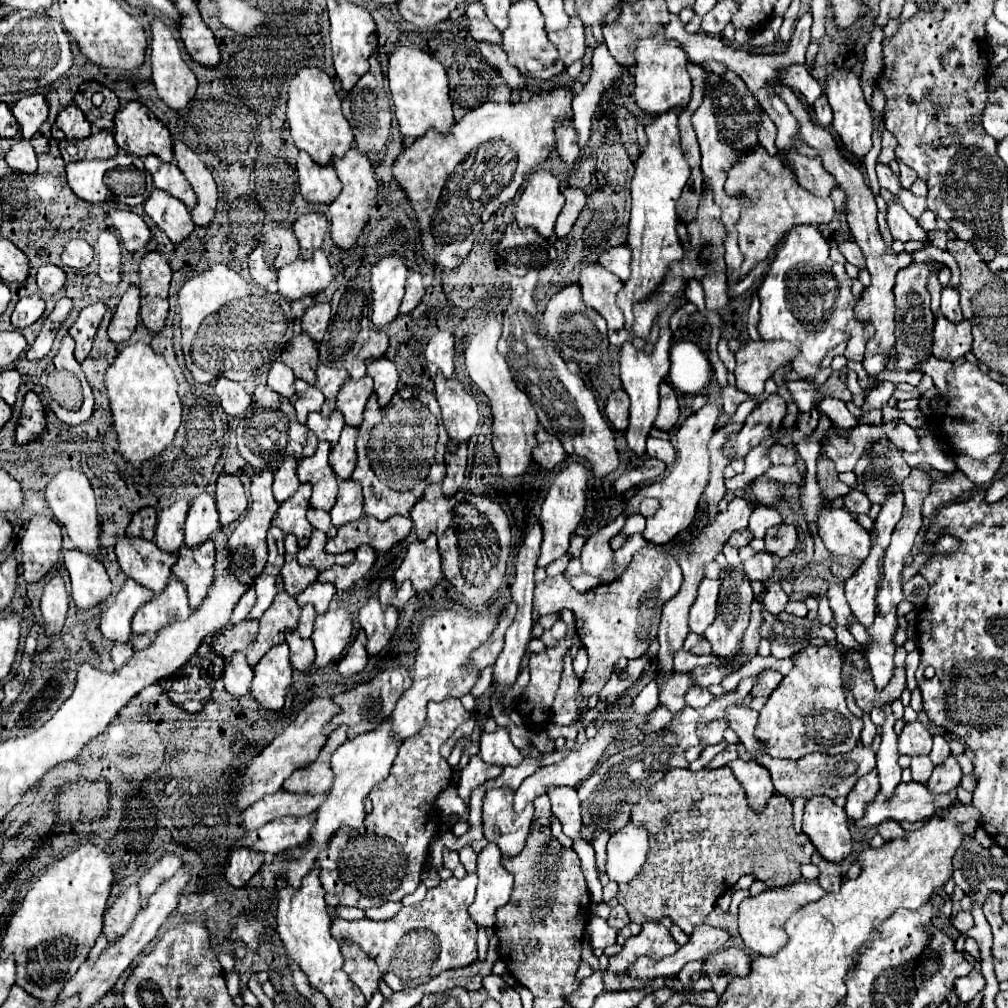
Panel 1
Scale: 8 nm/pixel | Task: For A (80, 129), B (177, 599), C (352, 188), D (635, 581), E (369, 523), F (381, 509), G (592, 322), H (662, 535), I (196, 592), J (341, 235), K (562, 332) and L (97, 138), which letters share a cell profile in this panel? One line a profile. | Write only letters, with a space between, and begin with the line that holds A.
A
B
C J
D
E
F
G K
H
I
L

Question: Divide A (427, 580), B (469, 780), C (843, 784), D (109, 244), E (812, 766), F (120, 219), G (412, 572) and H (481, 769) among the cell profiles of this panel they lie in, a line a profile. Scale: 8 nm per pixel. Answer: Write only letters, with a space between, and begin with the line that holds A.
A G
B H
C E
D
F

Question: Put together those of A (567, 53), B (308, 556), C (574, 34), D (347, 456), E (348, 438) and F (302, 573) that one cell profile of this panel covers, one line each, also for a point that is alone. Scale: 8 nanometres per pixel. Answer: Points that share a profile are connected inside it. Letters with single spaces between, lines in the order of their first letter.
A C
B
D E
F

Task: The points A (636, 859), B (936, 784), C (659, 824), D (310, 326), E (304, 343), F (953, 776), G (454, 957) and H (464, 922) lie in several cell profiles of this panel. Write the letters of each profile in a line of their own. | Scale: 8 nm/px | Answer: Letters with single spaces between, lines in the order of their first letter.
A
B F
C
D
E
G H

